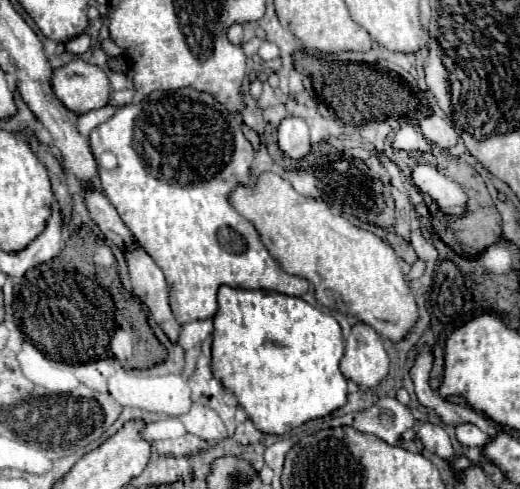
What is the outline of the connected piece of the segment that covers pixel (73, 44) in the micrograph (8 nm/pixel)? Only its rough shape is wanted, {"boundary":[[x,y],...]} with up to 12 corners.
{"boundary":[[87,33],[67,41],[73,55],[83,55],[91,45]]}

